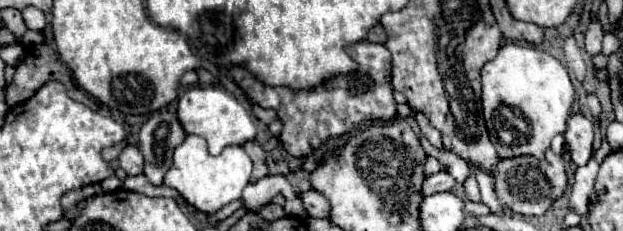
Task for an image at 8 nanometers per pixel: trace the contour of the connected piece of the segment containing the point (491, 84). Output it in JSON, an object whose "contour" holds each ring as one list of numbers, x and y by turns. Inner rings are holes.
{"contour":[[505,44,497,58,487,62,481,70,481,82,483,82,483,118,489,128,491,140,495,144,495,150,499,158,515,158,515,156,535,156,543,160,545,150,549,148,555,134,565,132,567,118,571,116,571,106,575,100,575,90,569,80,567,70,555,60,551,54,539,50,537,46,529,44],[501,106,517,108,521,110,523,118,529,122,531,136,525,142,515,142,511,146,505,146,499,142,493,130,493,112]]}

